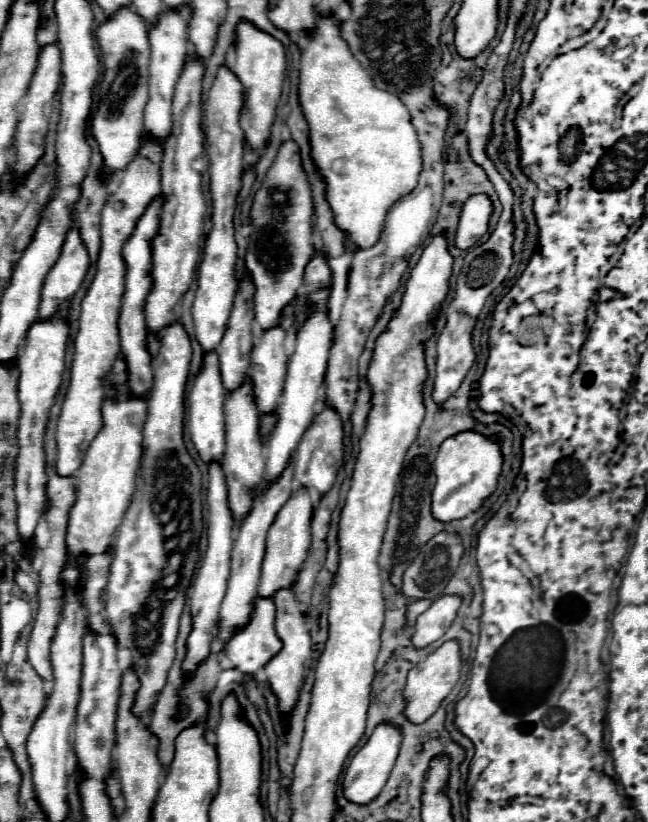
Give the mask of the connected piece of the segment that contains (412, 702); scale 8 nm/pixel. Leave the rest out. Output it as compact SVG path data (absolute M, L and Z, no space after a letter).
M449 640L441 648L437 648L427 660L419 662L409 674L407 674L407 684L403 688L403 698L405 698L405 708L403 714L409 722L413 724L423 724L435 710L439 708L441 700L453 690L453 686L459 680L461 672L461 656L459 656L459 644Z

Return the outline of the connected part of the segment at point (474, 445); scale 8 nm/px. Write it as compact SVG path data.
M461 432L447 438L439 448L433 466L437 476L437 482L433 486L433 496L431 496L433 518L439 522L459 520L475 512L477 508L481 508L483 500L489 498L497 488L501 464L503 458L501 458L501 448L497 438L483 438L481 434L475 432Z

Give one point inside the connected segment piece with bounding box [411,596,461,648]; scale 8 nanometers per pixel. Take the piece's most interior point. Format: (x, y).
(433, 623)

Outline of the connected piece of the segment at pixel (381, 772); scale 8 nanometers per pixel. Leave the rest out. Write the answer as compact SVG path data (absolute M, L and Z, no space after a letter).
M391 724L377 726L373 736L367 740L367 744L351 758L351 764L349 764L345 778L343 778L343 796L349 802L361 804L361 806L373 802L381 794L383 786L389 780L389 774L393 770L399 746L401 746L401 732L395 726L391 726Z

